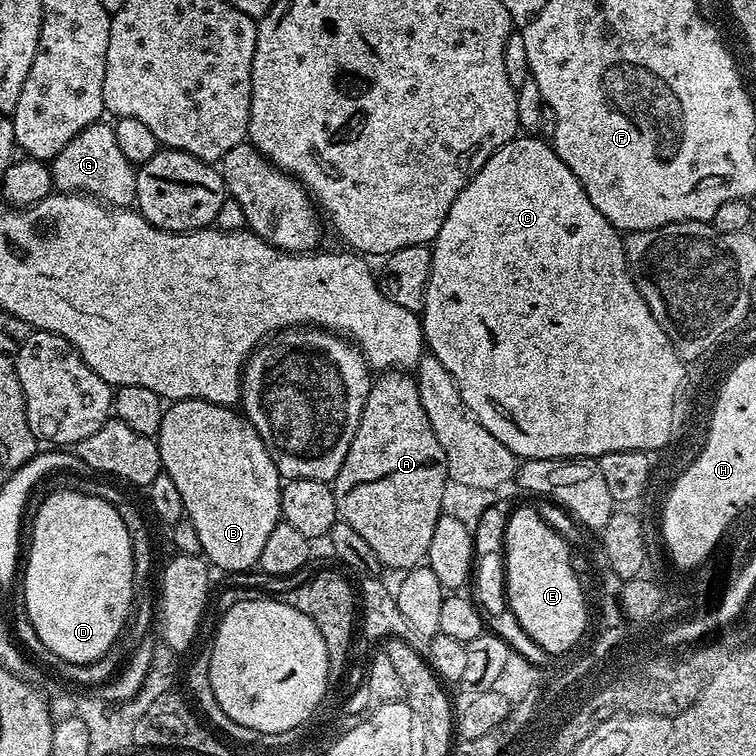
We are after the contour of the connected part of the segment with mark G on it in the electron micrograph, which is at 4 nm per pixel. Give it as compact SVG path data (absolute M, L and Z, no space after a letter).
M111 123L86 126L50 162L52 182L57 192L78 192L103 200L113 208L127 208L136 202L136 168L122 154Z

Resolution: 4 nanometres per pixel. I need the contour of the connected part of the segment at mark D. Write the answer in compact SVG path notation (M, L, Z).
M60 488L57 492L52 492L40 504L40 509L36 512L36 517L32 520L32 541L26 544L26 563L22 568L22 582L24 578L24 604L22 610L30 618L38 638L42 642L45 653L57 656L57 661L65 664L89 665L103 656L109 655L113 651L120 632L125 631L126 625L132 615L134 597L138 591L138 581L136 579L136 567L134 566L134 554L132 553L132 539L126 530L126 522L118 514L115 504L111 499L100 496L91 496L88 492L75 492L72 488Z

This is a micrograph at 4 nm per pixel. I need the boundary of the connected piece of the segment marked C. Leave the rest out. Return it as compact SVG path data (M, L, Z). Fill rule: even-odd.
M520 134L517 135L516 139L506 142L506 146L499 148L484 163L482 170L478 170L478 174L474 174L474 178L464 187L462 194L458 194L458 198L454 198L454 206L450 206L450 214L446 214L446 222L442 222L442 230L438 230L436 239L432 241L430 247L432 250L432 269L430 270L426 302L422 313L424 343L427 351L434 358L438 358L438 362L442 362L442 366L446 366L446 370L450 370L450 374L458 386L458 394L462 394L462 402L466 402L470 414L474 414L474 418L478 418L478 422L482 422L482 426L486 426L486 430L490 430L490 434L494 434L494 438L498 438L498 442L502 442L502 446L506 446L506 450L510 450L515 456L524 460L575 460L577 458L599 458L614 450L643 452L645 448L656 448L657 442L663 441L666 436L664 426L670 420L672 391L679 364L678 358L674 356L674 346L670 342L666 330L662 330L662 326L658 326L658 318L654 318L654 314L650 314L650 306L646 306L646 302L630 274L621 233L617 232L613 224L606 222L606 218L602 218L602 214L598 214L594 202L590 202L590 198L586 198L586 190L582 190L582 182L578 182L578 178L574 178L570 166L566 166L566 162L562 162L562 158L558 158L551 143L532 134Z

